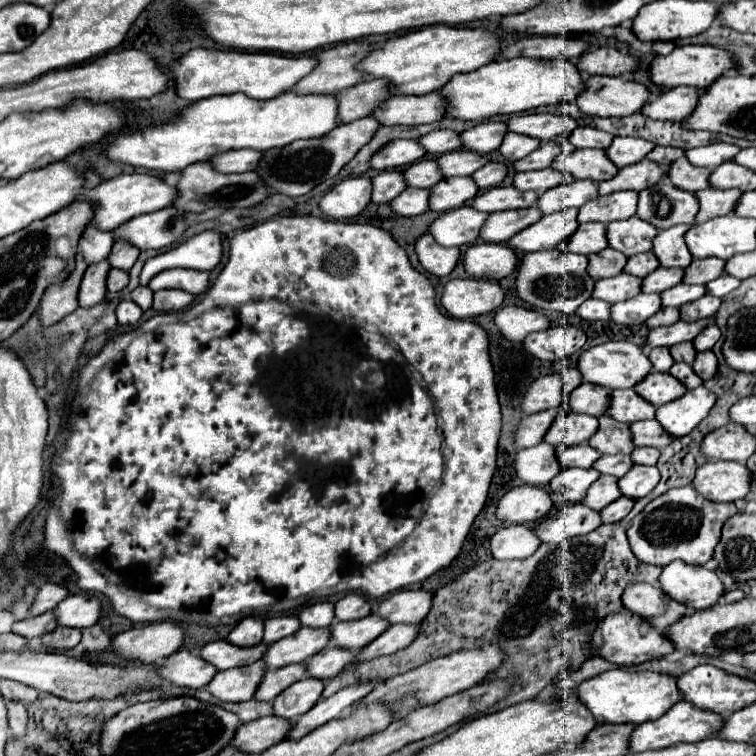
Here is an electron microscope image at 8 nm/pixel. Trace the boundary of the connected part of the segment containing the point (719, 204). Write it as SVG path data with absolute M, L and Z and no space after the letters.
M704 188L704 190L698 190L696 192L696 198L698 198L698 204L700 204L700 210L696 214L696 222L702 224L710 218L716 218L716 216L726 216L734 210L736 202L740 200L742 192L740 190L714 190L714 188Z

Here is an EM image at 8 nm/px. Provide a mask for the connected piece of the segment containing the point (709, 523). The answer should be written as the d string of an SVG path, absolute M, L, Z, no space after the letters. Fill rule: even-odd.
M692 486L674 488L652 500L640 514L634 516L626 536L634 556L652 566L666 566L672 560L702 566L714 554L720 540L722 524L736 514L734 504L718 504L702 498Z

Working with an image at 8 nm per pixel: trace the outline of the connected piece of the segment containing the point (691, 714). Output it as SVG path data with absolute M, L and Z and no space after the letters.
M678 702L674 704L674 708L670 708L670 712L666 712L664 716L660 716L658 720L650 720L646 724L636 726L634 736L630 736L630 752L638 754L638 752L646 752L646 750L662 750L662 748L670 748L678 742L698 742L698 740L706 740L710 738L718 728L722 726L722 716L714 716L714 712L702 712L698 708L694 708L690 702Z

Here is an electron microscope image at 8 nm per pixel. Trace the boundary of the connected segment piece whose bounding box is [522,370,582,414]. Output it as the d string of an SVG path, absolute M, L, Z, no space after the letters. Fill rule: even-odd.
M564 370L562 374L550 374L550 376L542 376L534 380L522 396L522 412L536 414L542 410L558 408L566 396L564 392L566 378L568 378L568 392L572 392L574 386L582 384L582 376L578 370Z

